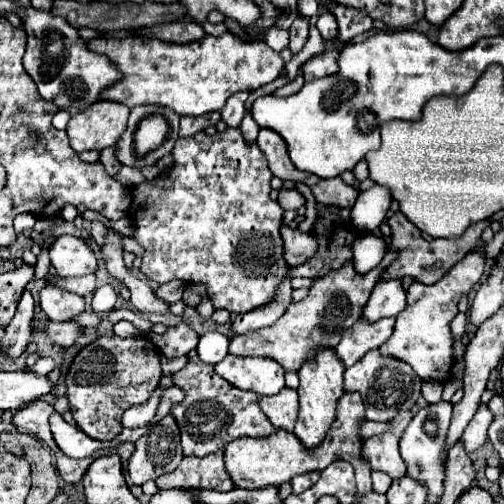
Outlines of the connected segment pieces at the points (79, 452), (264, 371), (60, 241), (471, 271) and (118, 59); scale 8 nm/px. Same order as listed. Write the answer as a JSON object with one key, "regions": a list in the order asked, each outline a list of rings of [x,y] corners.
{"regions":[[[[52,413],[50,417],[50,429],[52,429],[52,435],[58,443],[58,447],[70,455],[70,457],[76,457],[76,459],[82,459],[82,457],[88,457],[92,455],[96,449],[102,449],[102,447],[116,447],[118,443],[124,443],[124,441],[136,441],[142,433],[146,433],[146,427],[138,427],[138,429],[128,429],[124,427],[122,433],[118,437],[114,437],[112,441],[96,441],[92,437],[88,437],[82,429],[66,423],[62,419],[60,413]]],[[[228,353],[220,363],[214,365],[214,371],[244,391],[254,391],[256,395],[276,395],[284,389],[284,369],[278,365],[278,361],[272,361],[270,357],[240,357]]],[[[60,235],[50,247],[52,267],[60,277],[82,277],[96,271],[98,261],[94,251],[82,237]]],[[[468,253],[454,269],[432,285],[414,281],[408,287],[408,303],[402,313],[396,315],[396,325],[390,341],[380,347],[382,355],[392,355],[414,367],[422,379],[448,379],[452,367],[452,335],[450,321],[458,315],[458,301],[480,281],[484,273],[484,257],[480,253]]],[[[232,33],[222,37],[206,35],[194,43],[166,43],[156,37],[94,37],[86,41],[88,49],[102,53],[118,67],[122,79],[106,87],[100,99],[128,105],[162,105],[178,115],[204,115],[220,111],[226,99],[236,91],[258,89],[274,81],[284,69],[280,53],[264,41],[240,41]]]]}

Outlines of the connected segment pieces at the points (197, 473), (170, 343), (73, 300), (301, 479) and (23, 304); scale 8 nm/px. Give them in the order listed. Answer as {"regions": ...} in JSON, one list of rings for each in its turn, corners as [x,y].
{"regions":[[[[216,451],[206,457],[184,457],[178,469],[156,479],[158,489],[234,489],[234,483],[224,467],[224,453]]],[[[184,321],[170,327],[166,333],[156,335],[156,333],[148,333],[148,337],[158,345],[158,349],[162,351],[162,355],[166,359],[176,359],[180,355],[188,355],[188,351],[198,347],[200,335],[190,329]]],[[[46,285],[40,291],[40,307],[52,321],[70,321],[86,309],[86,303],[80,295],[64,291],[56,285]]],[[[318,471],[296,475],[296,477],[292,479],[292,493],[294,493],[294,495],[304,493],[304,491],[306,491],[310,485],[314,485],[314,483],[318,481],[318,477],[320,477],[320,473],[318,473]]],[[[26,289],[20,303],[18,303],[16,315],[12,317],[10,325],[6,327],[6,335],[2,339],[2,349],[8,357],[18,357],[24,351],[24,347],[30,343],[32,315],[34,315],[34,297]]]]}

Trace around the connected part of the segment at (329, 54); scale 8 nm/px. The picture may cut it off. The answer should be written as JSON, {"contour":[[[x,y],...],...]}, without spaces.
{"contour":[[[324,51],[320,57],[310,59],[308,63],[304,63],[302,71],[304,71],[304,79],[306,81],[314,81],[320,77],[328,77],[334,75],[338,71],[338,51]]]}

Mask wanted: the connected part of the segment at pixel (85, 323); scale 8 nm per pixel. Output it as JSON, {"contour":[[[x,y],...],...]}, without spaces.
{"contour":[[[83,312],[82,315],[78,315],[78,317],[74,317],[72,319],[74,323],[78,323],[78,325],[82,325],[82,327],[94,327],[96,328],[99,321],[99,317],[95,313]]]}

